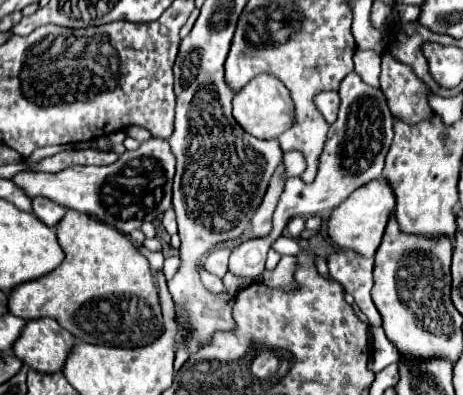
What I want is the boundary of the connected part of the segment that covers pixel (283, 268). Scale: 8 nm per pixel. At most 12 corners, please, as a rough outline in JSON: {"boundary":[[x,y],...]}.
{"boundary":[[284,255],[256,281],[286,292],[297,288],[296,257]]}

